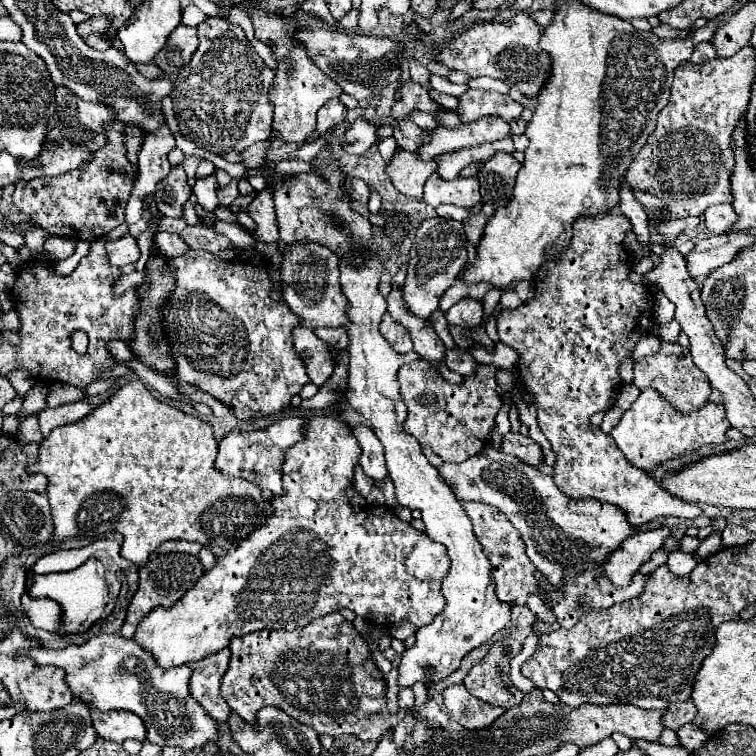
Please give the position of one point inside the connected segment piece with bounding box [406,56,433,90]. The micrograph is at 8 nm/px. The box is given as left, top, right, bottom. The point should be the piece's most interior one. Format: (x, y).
(420, 74)

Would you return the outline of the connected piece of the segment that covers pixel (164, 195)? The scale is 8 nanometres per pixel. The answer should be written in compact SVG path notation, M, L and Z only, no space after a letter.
M173 166L169 176L159 182L159 190L155 192L157 210L163 216L181 216L181 206L187 202L191 194L191 186L187 184L187 174L183 166Z

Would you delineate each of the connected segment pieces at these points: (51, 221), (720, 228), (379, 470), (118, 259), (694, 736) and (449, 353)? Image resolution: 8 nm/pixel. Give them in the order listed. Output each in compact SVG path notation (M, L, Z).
M117 120L113 126L105 122L103 126L105 146L93 152L91 162L69 170L69 174L53 178L35 178L29 182L17 182L13 192L13 204L17 210L27 214L37 226L49 234L93 242L103 234L111 232L121 224L121 210L131 192L131 178L135 178L133 164L125 158L125 130Z
M719 204L719 206L711 206L705 210L703 214L705 224L711 232L725 232L727 228L731 228L737 222L737 212L733 210L731 204Z
M357 424L351 430L353 430L353 436L357 438L357 442L361 446L359 464L363 466L365 474L373 480L383 480L387 476L387 468L385 468L385 458L383 458L379 438L365 424Z
M125 236L119 240L107 242L105 250L107 250L109 264L113 264L113 266L125 266L125 264L139 260L139 248L137 248L137 242L133 236Z
M685 724L677 730L677 738L679 738L679 744L683 748L687 748L689 752L693 750L699 750L705 742L707 742L707 736L703 734L703 730L699 730L695 724Z
M447 348L445 350L445 364L449 366L449 370L465 376L465 374L473 374L475 370L475 362L473 362L473 356L467 352L467 350L461 350L461 348Z

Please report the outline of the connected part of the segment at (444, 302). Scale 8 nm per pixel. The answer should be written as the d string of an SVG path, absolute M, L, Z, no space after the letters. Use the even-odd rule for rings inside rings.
M457 278L457 282L443 294L443 298L439 302L439 308L443 312L447 312L453 304L457 304L463 298L477 298L477 300L481 300L491 288L493 286L489 286L489 284L467 284L463 278Z

